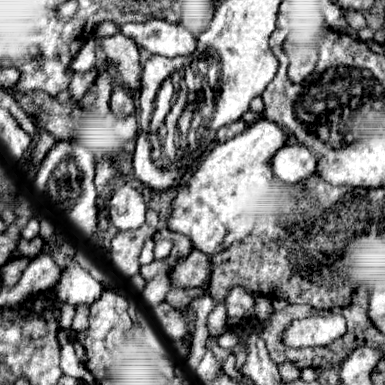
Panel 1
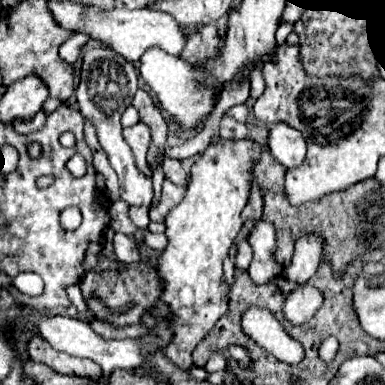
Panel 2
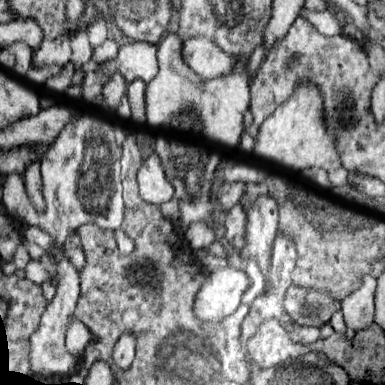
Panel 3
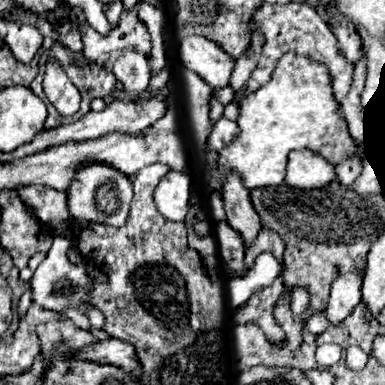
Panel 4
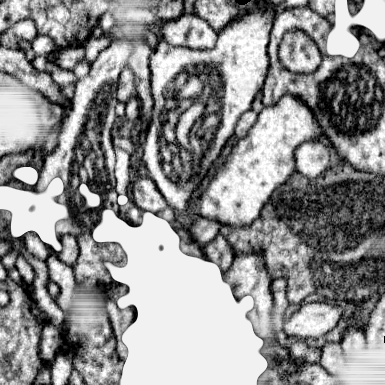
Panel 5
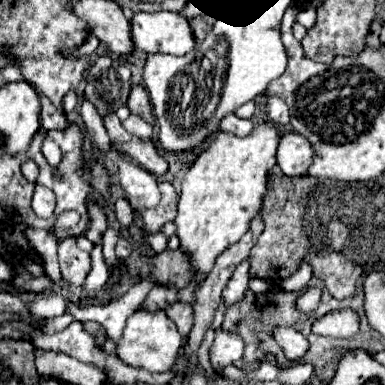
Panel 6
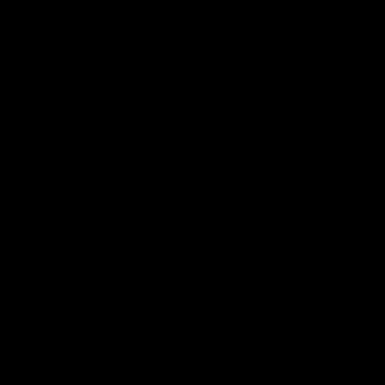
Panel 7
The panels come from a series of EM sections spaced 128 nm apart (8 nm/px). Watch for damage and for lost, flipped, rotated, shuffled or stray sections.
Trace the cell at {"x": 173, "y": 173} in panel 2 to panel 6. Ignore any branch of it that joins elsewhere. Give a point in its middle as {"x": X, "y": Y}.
{"x": 142, "y": 151}

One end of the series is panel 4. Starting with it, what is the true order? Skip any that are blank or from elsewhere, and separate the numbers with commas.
4, 3, 5, 1, 6, 2

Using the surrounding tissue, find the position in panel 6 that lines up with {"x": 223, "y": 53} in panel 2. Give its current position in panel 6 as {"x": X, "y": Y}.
{"x": 223, "y": 53}

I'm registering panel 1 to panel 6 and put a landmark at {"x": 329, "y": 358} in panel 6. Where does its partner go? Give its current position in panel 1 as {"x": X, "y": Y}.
{"x": 317, "y": 369}

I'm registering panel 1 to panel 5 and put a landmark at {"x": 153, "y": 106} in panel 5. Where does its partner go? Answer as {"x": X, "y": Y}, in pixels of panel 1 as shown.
{"x": 143, "y": 115}

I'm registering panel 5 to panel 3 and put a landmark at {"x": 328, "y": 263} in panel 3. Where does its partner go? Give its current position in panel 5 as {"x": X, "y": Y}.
{"x": 324, "y": 278}

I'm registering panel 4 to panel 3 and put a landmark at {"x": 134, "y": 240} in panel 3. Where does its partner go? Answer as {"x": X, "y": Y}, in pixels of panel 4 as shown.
{"x": 150, "y": 248}

